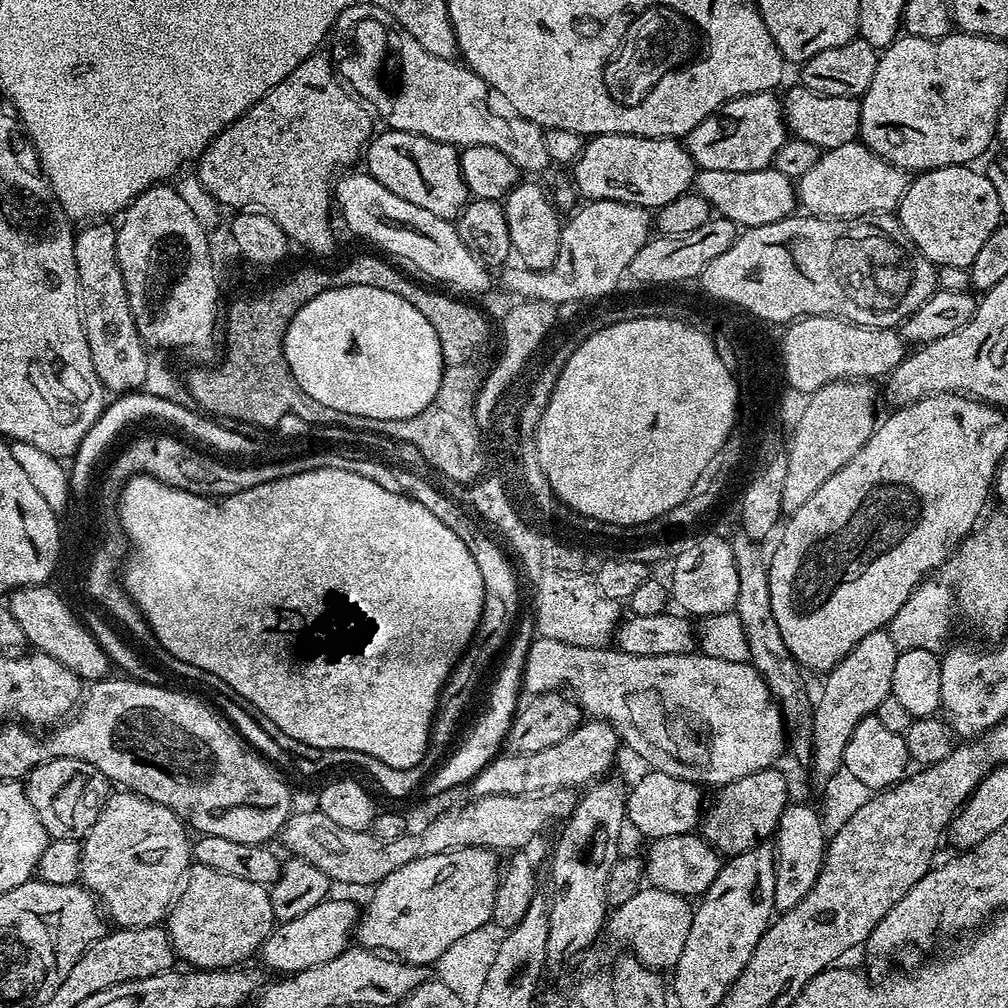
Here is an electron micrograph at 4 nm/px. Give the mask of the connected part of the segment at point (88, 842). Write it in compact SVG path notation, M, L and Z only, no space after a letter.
M116 790L104 801L103 810L98 814L94 826L88 831L88 835L82 841L80 849L80 880L83 887L87 888L96 897L97 901L99 901L103 911L107 913L110 920L110 915L112 915L113 925L116 928L151 928L159 925L167 917L182 887L182 881L187 877L189 867L192 863L192 845L190 843L189 829L186 827L184 821L174 814L174 810L170 810L161 804L155 804L152 800L145 800L143 796L138 796L135 792Z

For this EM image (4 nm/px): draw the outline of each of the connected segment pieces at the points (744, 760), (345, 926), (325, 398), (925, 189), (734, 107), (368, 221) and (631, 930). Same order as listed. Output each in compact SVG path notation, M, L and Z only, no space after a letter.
M540 636L533 639L530 650L526 654L526 670L524 671L525 693L532 696L541 696L543 692L555 692L567 690L574 697L577 704L589 717L597 720L607 720L608 724L620 736L621 741L636 756L641 756L648 763L647 767L654 772L670 774L674 778L688 780L692 784L707 786L719 786L729 784L738 778L746 778L746 774L754 774L758 770L766 770L777 763L780 751L786 748L786 731L783 714L772 696L767 682L760 676L758 670L749 662L726 662L722 658L705 656L699 651L687 652L686 654L666 654L665 656L639 656L638 654L626 654L615 646L607 648L587 648L586 646L570 646L566 642L554 642L554 638Z
M327 898L307 910L306 914L301 914L298 918L293 918L284 923L277 923L273 927L272 933L261 944L258 960L261 960L266 967L273 968L276 974L291 974L306 970L310 966L322 966L322 962L330 962L330 958L338 958L338 954L342 954L345 948L349 947L356 931L357 923L358 908L355 908L350 901Z
M342 286L332 289L330 296L329 293L323 292L310 298L310 302L306 302L306 306L302 306L302 310L298 310L298 314L294 316L290 326L284 332L284 357L290 366L292 377L302 390L306 390L306 393L310 394L310 397L322 402L322 406L330 406L330 410L365 416L368 421L401 420L426 410L426 406L430 406L430 402L434 402L434 398L438 394L438 386L442 382L446 367L442 358L442 346L438 342L438 334L434 334L434 326L430 326L430 322L426 322L422 310L410 306L410 302L406 302L406 298L398 298L398 294L390 294L390 290L378 290L378 286Z
M966 164L930 168L919 173L904 191L904 197L898 205L898 219L914 246L930 263L937 266L958 266L965 270L971 269L986 238L990 238L990 234L994 234L994 230L1002 223L998 194L990 178L981 169L979 172L976 166Z
M775 91L755 92L727 100L716 115L698 122L686 137L686 147L697 169L762 170L786 139L786 121L781 97Z
M356 170L339 171L333 185L338 212L352 233L376 244L381 253L410 262L426 277L460 291L457 293L471 296L489 288L487 265L466 247L451 221L391 193L367 171L352 171Z
M641 886L634 898L626 898L622 906L618 906L606 921L607 935L612 935L620 944L625 944L627 951L640 963L653 970L671 970L676 967L678 958L682 958L682 946L686 946L686 937L690 934L690 922L694 908L685 897L670 894L670 890L658 890L651 886Z

